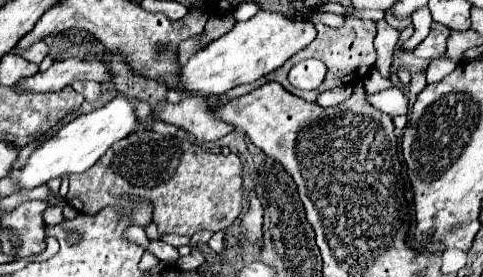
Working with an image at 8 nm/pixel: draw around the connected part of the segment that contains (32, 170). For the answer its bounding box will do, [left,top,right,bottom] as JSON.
[17,94,137,188]

